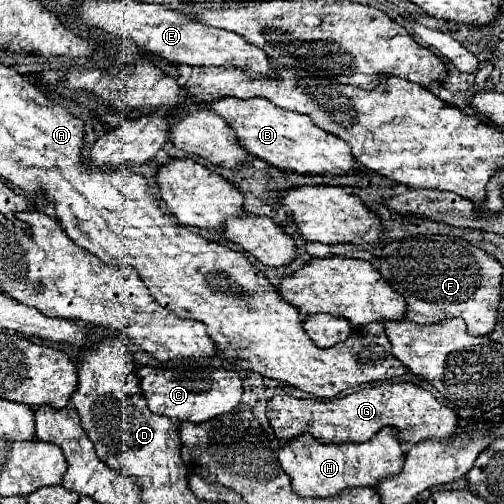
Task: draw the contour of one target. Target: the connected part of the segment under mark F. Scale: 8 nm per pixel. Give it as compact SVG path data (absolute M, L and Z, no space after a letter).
M461 237L445 241L393 241L381 249L381 275L405 297L409 321L433 325L443 319L461 317L467 323L467 331L475 337L489 335L495 329L501 273L503 267L497 259Z

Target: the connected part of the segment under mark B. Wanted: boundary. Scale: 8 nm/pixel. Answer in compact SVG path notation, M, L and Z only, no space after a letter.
M227 97L209 103L209 107L237 131L241 145L251 155L267 161L277 169L293 171L301 175L325 175L325 177L363 173L363 167L355 161L351 153L351 147L347 147L343 139L319 129L307 115L279 109L263 97L245 99L245 101Z

